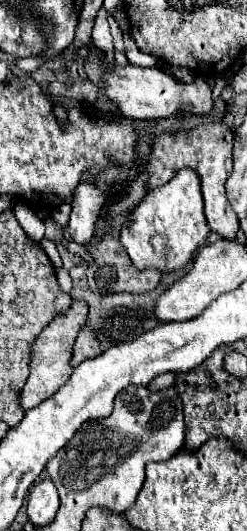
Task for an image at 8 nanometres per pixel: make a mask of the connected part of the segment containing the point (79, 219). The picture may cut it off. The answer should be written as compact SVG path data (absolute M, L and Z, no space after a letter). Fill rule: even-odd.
M78 184L72 192L70 200L70 222L68 234L74 242L86 244L94 234L94 222L100 218L104 206L104 194L100 188L92 184Z

